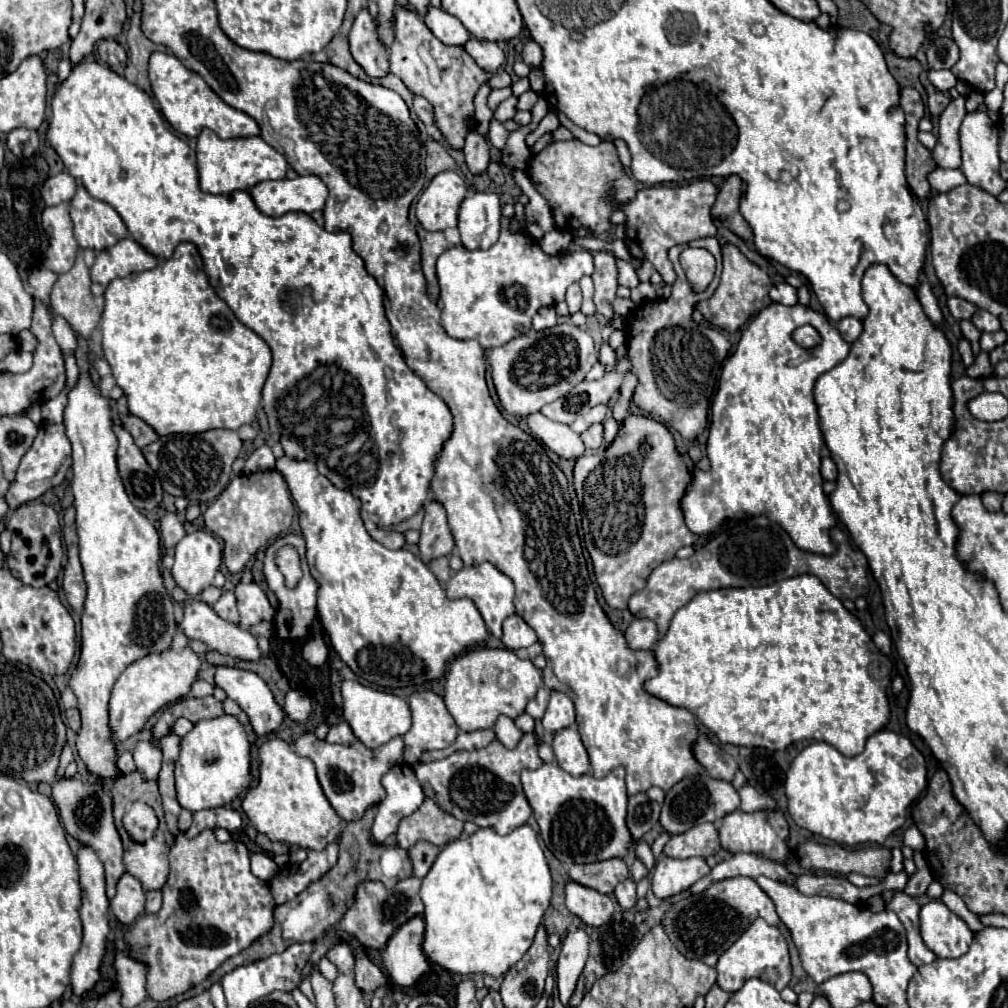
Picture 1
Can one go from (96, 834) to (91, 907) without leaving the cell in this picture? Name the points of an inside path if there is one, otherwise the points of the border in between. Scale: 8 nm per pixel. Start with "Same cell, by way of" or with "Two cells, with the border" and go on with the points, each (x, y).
Two cells, with the border (81, 845), (91, 846), (96, 851), (98, 858), (100, 858), (100, 860), (102, 861), (102, 864), (105, 868), (106, 896), (109, 898), (109, 901)

